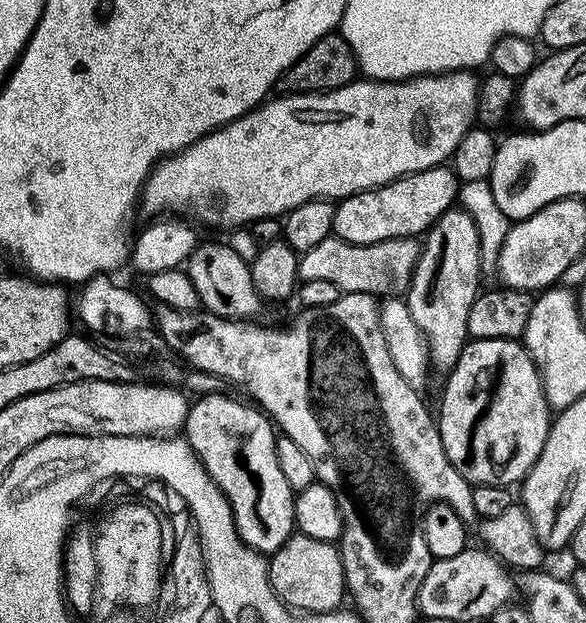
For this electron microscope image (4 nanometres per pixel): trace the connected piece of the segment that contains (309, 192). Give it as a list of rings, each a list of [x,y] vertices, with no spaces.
[[[457,71],[454,73],[430,73],[427,77],[409,77],[407,81],[357,79],[348,85],[322,93],[298,92],[291,95],[279,95],[280,97],[273,96],[271,99],[265,100],[259,107],[245,113],[238,120],[231,121],[229,125],[222,125],[212,133],[207,133],[205,137],[194,142],[190,148],[183,149],[180,153],[173,153],[172,156],[165,157],[163,161],[156,162],[152,166],[152,172],[144,181],[144,188],[140,191],[139,212],[144,212],[148,219],[156,219],[161,215],[179,215],[181,218],[191,219],[193,222],[205,221],[208,225],[244,227],[247,226],[244,225],[247,221],[255,223],[263,217],[283,218],[294,207],[312,201],[316,197],[343,199],[352,196],[353,193],[362,193],[366,189],[377,189],[380,185],[388,185],[390,182],[398,180],[399,177],[409,177],[410,174],[418,171],[443,166],[451,158],[458,143],[462,143],[462,135],[466,135],[477,120],[476,101],[480,98],[480,81],[476,76],[477,74],[472,71]]]

